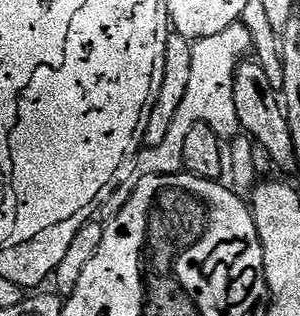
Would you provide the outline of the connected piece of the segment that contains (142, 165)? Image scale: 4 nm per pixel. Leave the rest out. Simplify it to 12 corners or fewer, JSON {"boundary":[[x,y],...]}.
{"boundary":[[242,23],[192,44],[193,68],[165,143],[142,176],[184,168],[186,136],[240,132],[233,83],[252,49]]}

